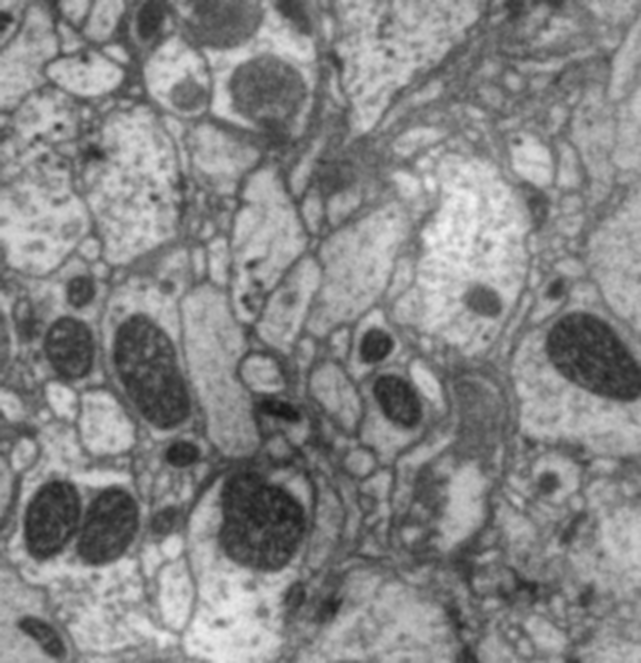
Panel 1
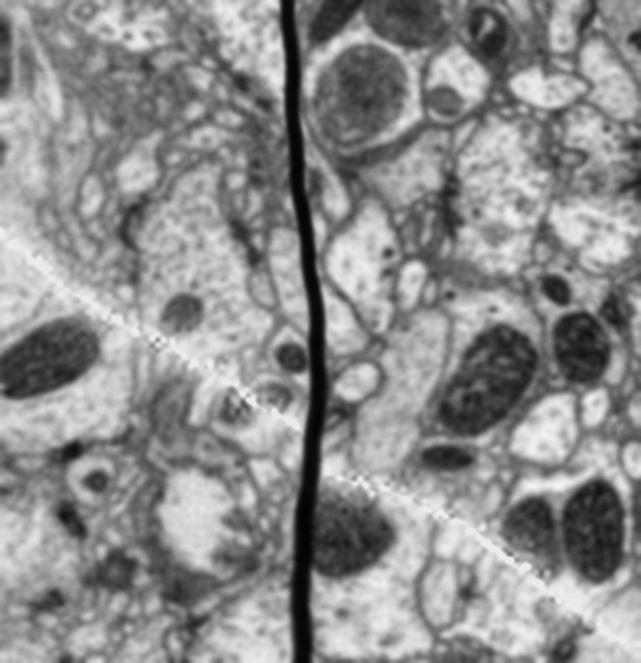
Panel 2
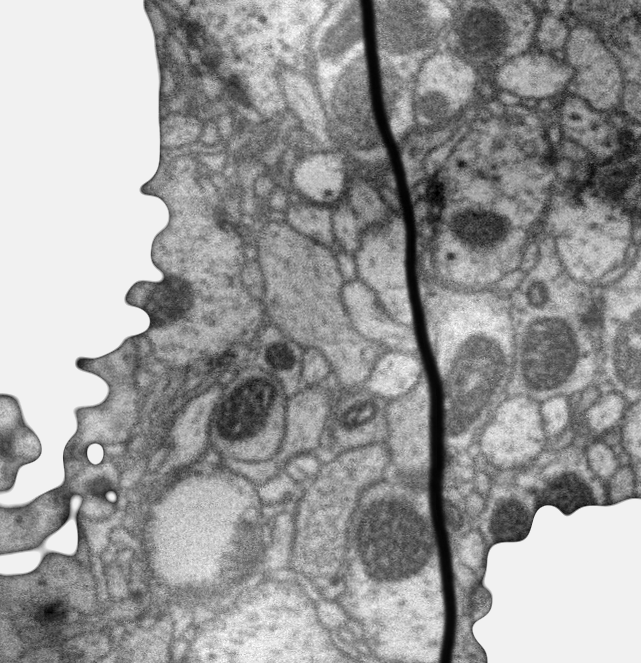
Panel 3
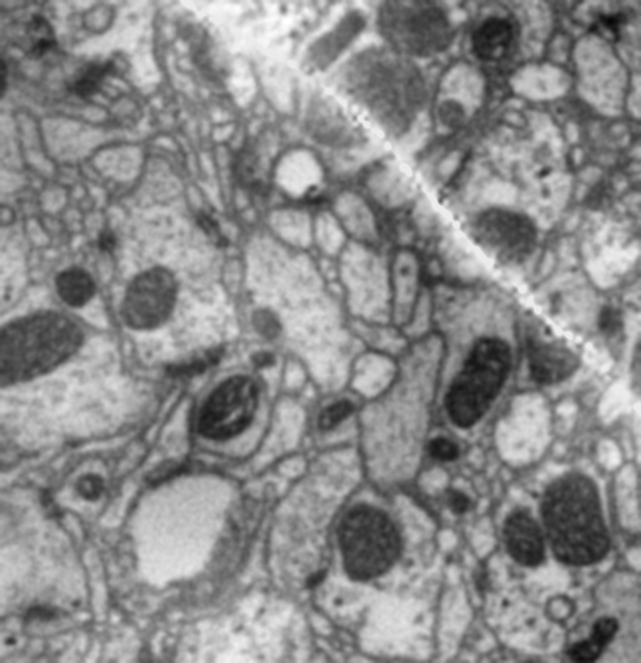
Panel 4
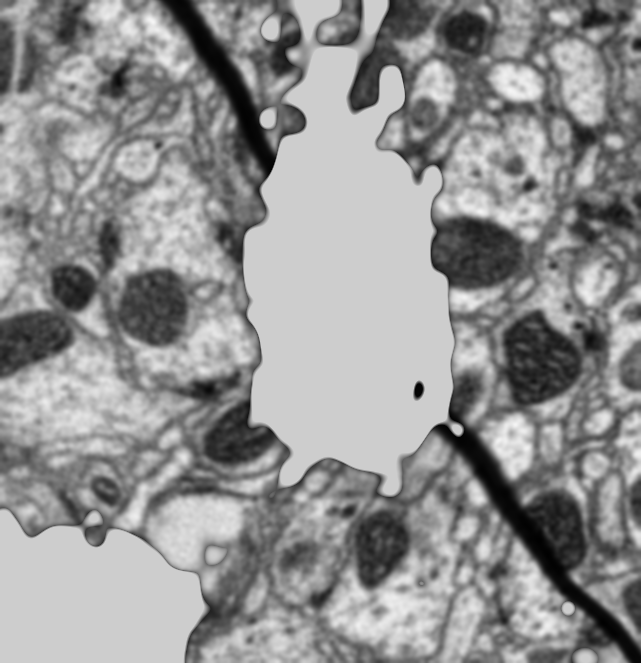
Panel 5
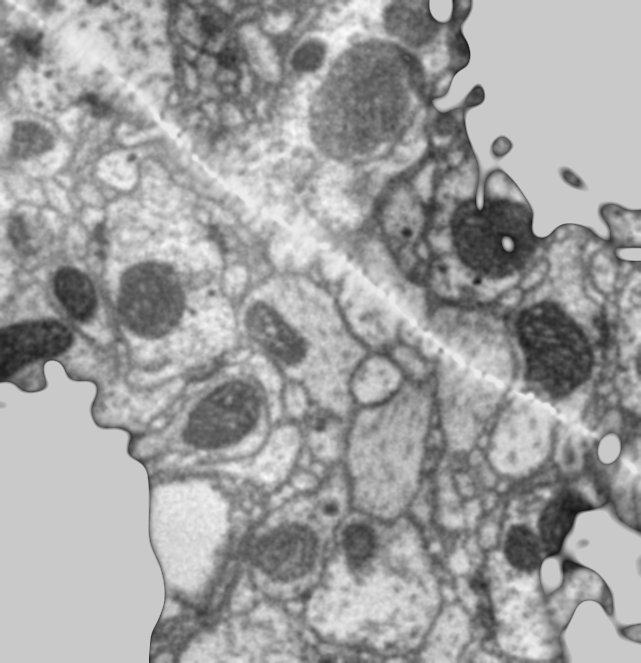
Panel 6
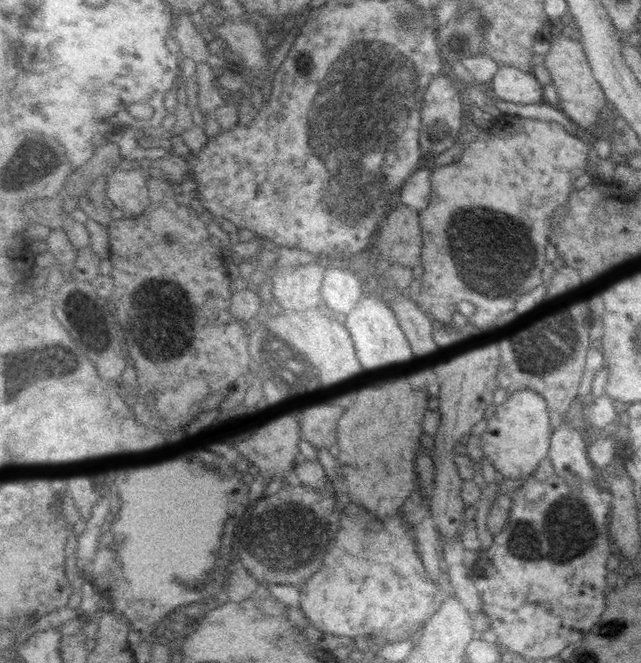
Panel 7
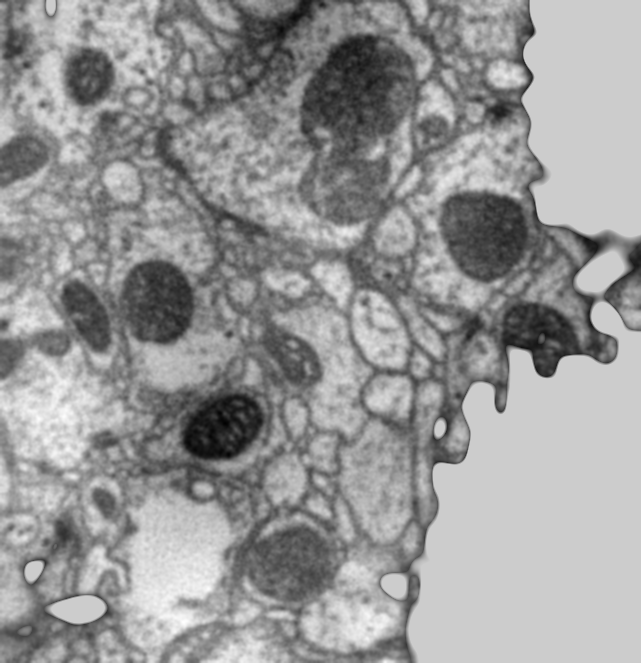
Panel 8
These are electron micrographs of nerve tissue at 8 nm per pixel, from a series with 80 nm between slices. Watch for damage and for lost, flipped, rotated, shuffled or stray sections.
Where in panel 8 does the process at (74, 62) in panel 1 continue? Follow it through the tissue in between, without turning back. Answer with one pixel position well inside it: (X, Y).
(502, 75)

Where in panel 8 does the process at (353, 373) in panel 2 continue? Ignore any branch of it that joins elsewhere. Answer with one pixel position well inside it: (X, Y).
(388, 396)

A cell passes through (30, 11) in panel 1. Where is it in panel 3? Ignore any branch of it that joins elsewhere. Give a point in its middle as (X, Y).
(596, 79)

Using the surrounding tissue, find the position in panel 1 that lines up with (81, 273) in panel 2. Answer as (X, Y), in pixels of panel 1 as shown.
(579, 248)

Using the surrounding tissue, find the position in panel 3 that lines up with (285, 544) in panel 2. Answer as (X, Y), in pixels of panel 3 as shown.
(284, 544)

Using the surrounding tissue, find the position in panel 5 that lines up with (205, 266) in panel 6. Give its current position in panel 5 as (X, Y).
(215, 276)

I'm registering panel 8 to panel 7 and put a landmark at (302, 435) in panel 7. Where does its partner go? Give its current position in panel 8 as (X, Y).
(309, 458)

